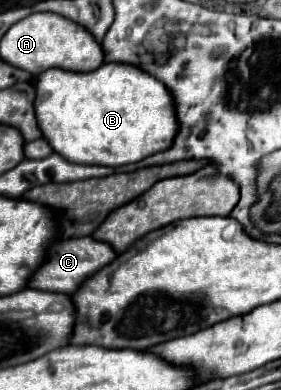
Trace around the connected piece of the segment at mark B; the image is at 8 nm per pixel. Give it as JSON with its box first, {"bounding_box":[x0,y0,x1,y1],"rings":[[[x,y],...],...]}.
{"bounding_box":[32,64,178,166],"rings":[[[102,64],[92,72],[66,72],[60,68],[46,70],[32,78],[36,86],[34,112],[42,126],[42,136],[50,142],[56,154],[70,158],[70,162],[100,164],[100,166],[124,166],[140,162],[142,158],[170,148],[178,120],[174,112],[174,100],[166,86],[146,74],[144,70],[130,64]]]}

